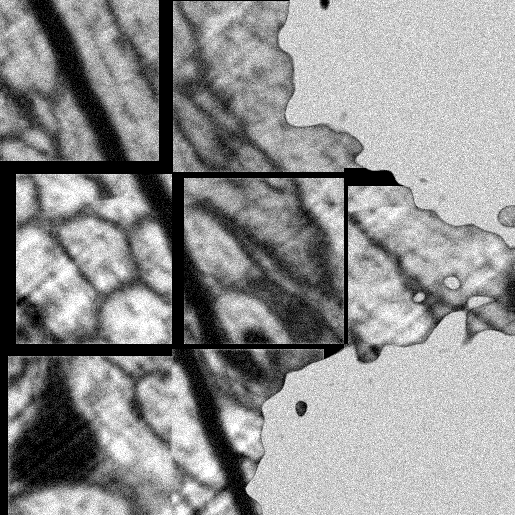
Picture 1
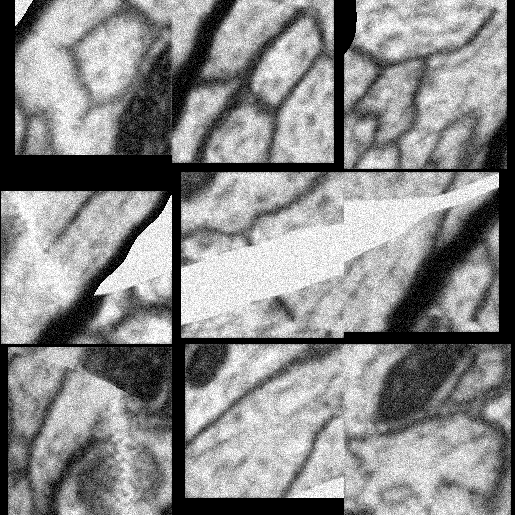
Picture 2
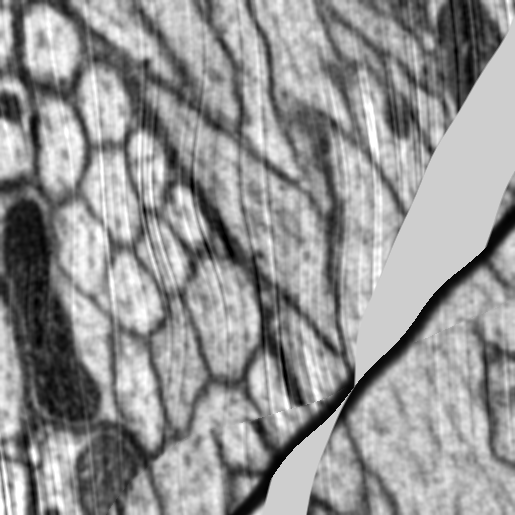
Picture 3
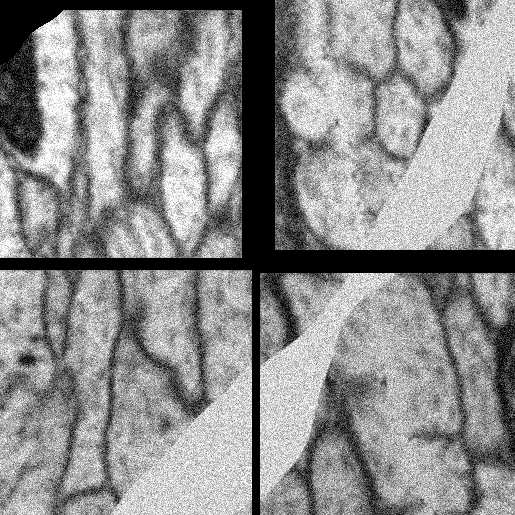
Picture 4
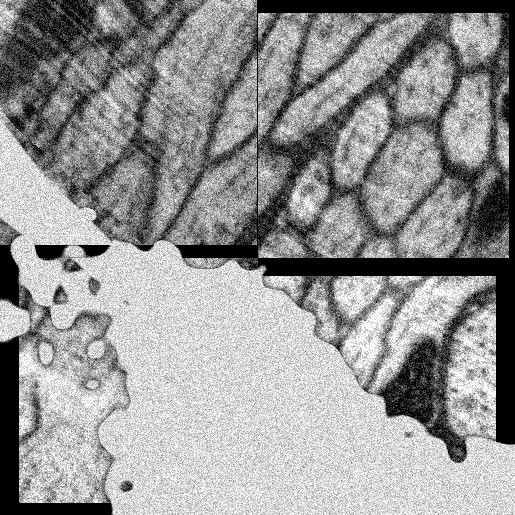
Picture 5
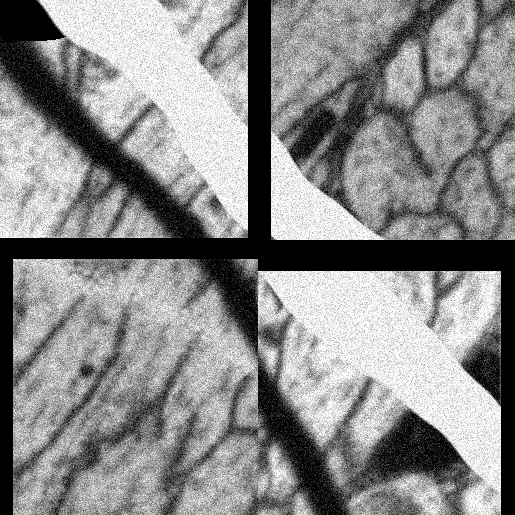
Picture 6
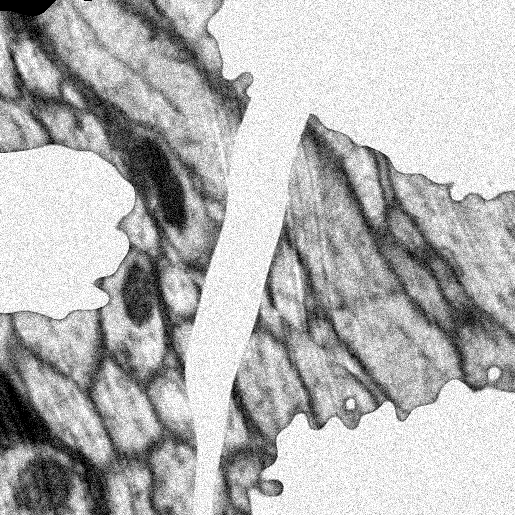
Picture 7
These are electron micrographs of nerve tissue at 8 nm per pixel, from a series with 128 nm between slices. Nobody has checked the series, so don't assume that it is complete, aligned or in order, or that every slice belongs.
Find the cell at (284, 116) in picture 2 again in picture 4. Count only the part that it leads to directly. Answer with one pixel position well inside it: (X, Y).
(404, 361)

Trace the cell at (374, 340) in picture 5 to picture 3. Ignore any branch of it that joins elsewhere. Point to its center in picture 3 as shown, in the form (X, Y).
(135, 387)

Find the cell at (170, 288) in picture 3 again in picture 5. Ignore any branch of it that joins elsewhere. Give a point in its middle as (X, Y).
(334, 242)

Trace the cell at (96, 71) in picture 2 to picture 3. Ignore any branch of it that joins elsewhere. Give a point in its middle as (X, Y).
(84, 250)

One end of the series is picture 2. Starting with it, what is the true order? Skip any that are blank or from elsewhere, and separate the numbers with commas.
2, 3, 5, 4, 6, 7, 1

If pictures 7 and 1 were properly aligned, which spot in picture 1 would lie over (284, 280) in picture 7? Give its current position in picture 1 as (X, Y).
(248, 287)

